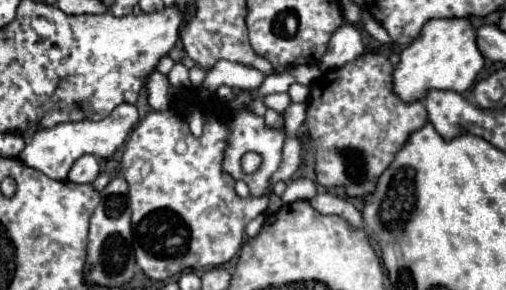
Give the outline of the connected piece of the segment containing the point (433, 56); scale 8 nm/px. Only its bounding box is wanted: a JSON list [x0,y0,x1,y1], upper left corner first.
[393,18,485,102]

